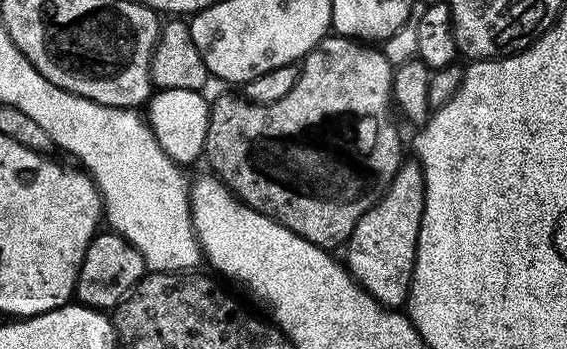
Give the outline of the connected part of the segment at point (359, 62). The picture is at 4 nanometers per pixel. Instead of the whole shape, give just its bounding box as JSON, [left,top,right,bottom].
[203,36,405,248]

